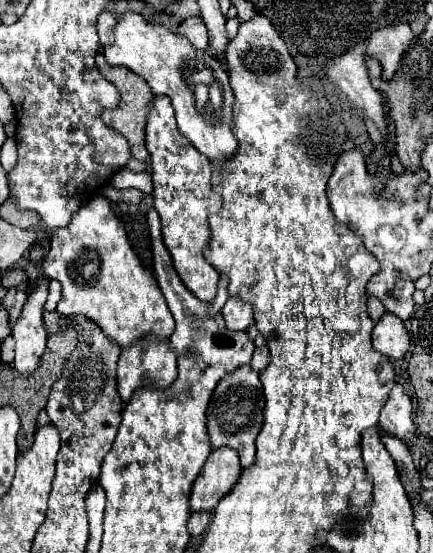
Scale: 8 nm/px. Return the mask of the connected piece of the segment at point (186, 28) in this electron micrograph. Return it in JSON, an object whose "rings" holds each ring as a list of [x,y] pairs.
{"rings":[[[187,18],[179,26],[179,34],[183,34],[191,42],[191,46],[195,46],[195,50],[205,50],[209,44],[207,42],[207,28],[201,18]]]}

